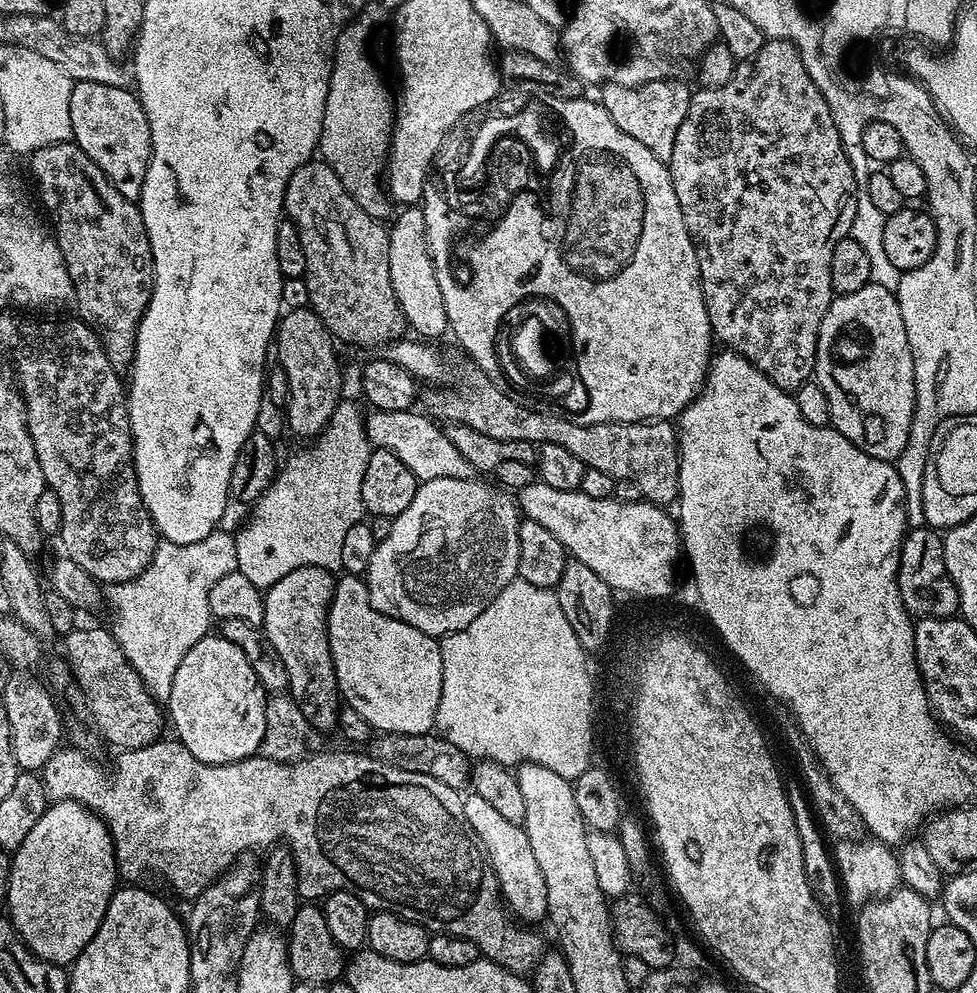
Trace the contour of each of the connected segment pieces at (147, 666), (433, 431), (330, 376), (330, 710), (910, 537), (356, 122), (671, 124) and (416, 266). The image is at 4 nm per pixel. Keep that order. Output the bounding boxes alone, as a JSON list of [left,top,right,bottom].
[[106,531,238,701],[364,411,474,482],[274,307,342,438],[264,565,338,730],[896,526,960,618],[318,2,394,222],[599,79,692,162],[388,206,449,338]]

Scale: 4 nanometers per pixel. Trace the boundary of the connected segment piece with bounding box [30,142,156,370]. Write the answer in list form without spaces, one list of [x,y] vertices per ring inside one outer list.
[[[65,142],[63,144],[51,144],[45,148],[39,148],[38,151],[31,153],[32,176],[36,179],[36,184],[40,187],[40,196],[49,204],[50,207],[56,208],[56,228],[54,224],[54,235],[56,245],[62,250],[62,258],[66,262],[66,270],[70,270],[70,282],[74,282],[74,294],[76,295],[75,307],[80,308],[79,315],[98,333],[103,345],[104,353],[110,358],[110,362],[117,370],[124,370],[132,363],[132,355],[136,349],[136,331],[140,325],[141,318],[144,317],[144,311],[148,309],[148,303],[152,297],[152,282],[155,280],[154,266],[152,265],[152,251],[150,250],[150,238],[146,234],[146,226],[142,222],[142,214],[139,207],[133,201],[126,199],[102,174],[102,170],[84,151],[74,142]]]

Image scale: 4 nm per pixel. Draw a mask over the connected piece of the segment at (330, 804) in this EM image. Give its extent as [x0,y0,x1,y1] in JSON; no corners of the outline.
[42,738,546,973]

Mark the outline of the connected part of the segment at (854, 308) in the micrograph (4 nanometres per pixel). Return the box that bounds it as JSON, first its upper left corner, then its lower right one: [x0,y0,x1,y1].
[814,282,916,461]

